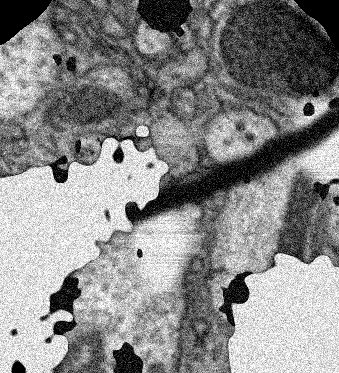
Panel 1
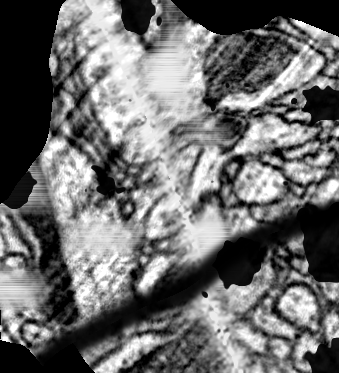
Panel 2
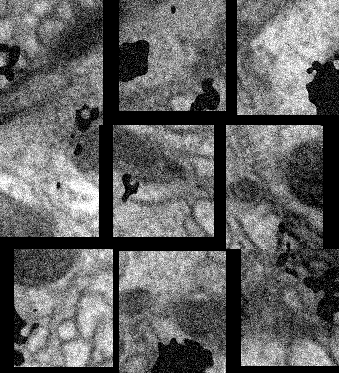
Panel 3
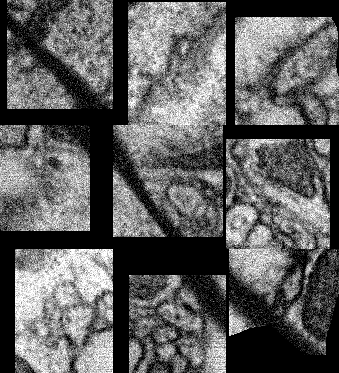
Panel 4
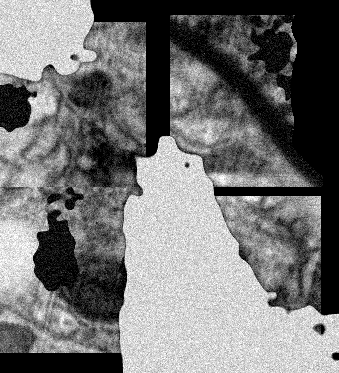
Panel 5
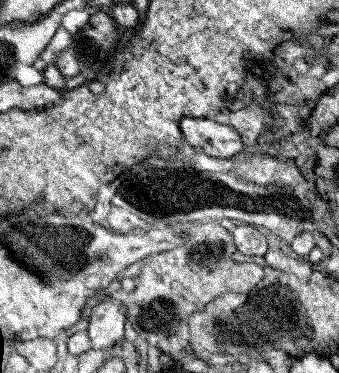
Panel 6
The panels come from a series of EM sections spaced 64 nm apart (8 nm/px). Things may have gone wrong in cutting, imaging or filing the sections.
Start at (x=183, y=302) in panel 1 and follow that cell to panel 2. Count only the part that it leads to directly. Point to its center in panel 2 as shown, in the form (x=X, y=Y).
(x=201, y=71)

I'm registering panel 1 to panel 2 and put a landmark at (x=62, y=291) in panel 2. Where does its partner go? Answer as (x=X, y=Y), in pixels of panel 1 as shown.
(x=297, y=210)

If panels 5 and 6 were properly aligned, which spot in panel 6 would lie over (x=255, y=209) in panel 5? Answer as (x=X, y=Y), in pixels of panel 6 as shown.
(x=304, y=261)

